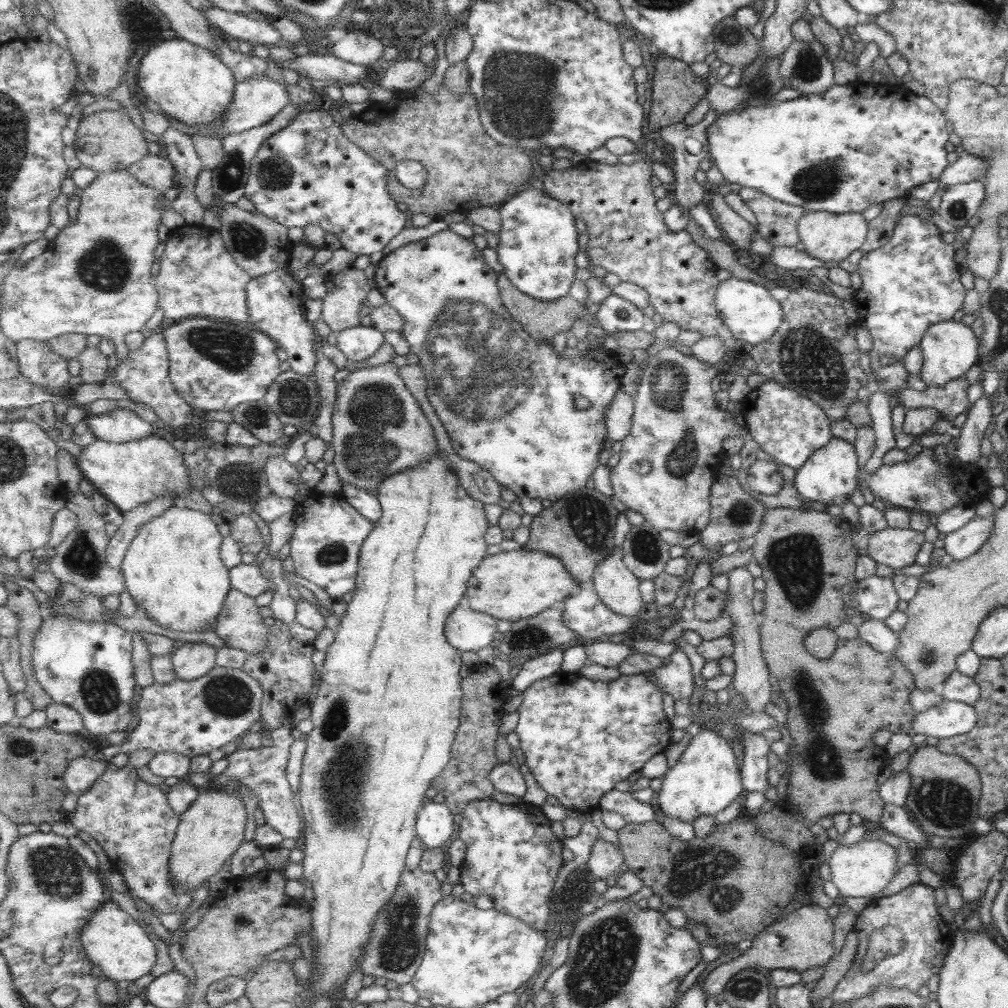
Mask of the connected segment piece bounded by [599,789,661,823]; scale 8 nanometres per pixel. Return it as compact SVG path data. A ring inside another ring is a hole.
M614 789L602 796L599 806L602 811L618 812L625 817L627 823L646 823L661 818L655 806L644 806L631 792Z

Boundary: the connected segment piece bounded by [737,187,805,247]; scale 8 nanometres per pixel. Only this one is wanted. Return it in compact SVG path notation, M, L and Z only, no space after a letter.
M741 187L737 195L754 214L754 229L763 240L772 246L796 246L799 241L796 226L805 210L772 199L753 188Z

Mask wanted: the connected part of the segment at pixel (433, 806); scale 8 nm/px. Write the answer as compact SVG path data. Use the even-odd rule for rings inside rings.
M426 801L418 811L418 837L428 848L447 845L455 834L454 812L446 803Z

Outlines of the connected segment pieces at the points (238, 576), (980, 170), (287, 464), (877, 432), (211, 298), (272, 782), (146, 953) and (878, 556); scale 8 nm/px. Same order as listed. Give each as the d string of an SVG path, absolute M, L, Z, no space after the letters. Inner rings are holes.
M239 563L230 569L232 588L237 588L249 596L256 597L263 592L275 592L277 586L259 572L256 564Z
M960 152L957 159L947 163L939 175L940 189L955 184L981 181L987 167L984 158Z
M273 457L267 462L266 475L275 495L295 498L299 492L300 468L284 457Z
M879 391L869 392L867 398L866 408L871 420L871 430L873 430L875 440L873 453L871 453L871 457L865 462L864 466L865 474L869 477L873 471L882 466L883 454L895 447L893 442L895 430L892 428L890 418L892 400L885 398Z
M184 224L170 233L160 257L156 276L159 306L166 318L177 318L177 321L207 317L214 321L247 325L250 307L246 288L252 278L235 262L219 230L209 230L202 224Z
M293 722L291 728L282 726L273 731L275 744L255 750L237 748L227 756L228 767L218 775L212 776L212 786L223 788L227 782L237 780L245 790L253 790L258 795L258 806L262 810L267 824L283 833L286 838L299 838L305 832L305 822L302 820L301 804L297 796L293 795L291 784L287 780L287 762L290 759L290 750L295 742L293 738Z
M111 901L95 911L90 920L91 924L87 924L83 930L82 943L102 977L115 981L134 981L154 970L158 962L158 946L150 930L141 924L141 919L135 920L121 910L119 904Z
M883 528L878 532L869 535L867 543L867 556L873 559L876 564L884 564L889 570L903 568L914 563L915 554L919 550L919 546L924 541L924 535L910 529L899 528Z

